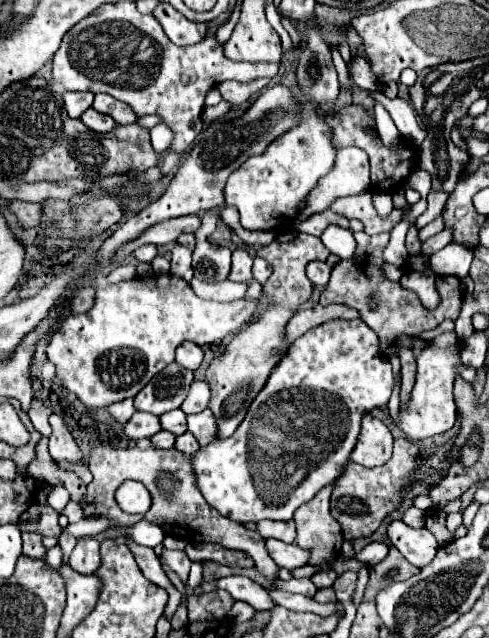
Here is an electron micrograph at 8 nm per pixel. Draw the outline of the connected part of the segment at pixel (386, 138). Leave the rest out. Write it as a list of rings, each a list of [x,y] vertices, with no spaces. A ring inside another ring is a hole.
[[[375,105],[375,121],[377,121],[377,133],[381,137],[381,141],[387,145],[387,147],[395,147],[397,143],[401,143],[403,135],[399,133],[399,129],[395,127],[391,115],[387,113],[387,109],[383,105]]]

